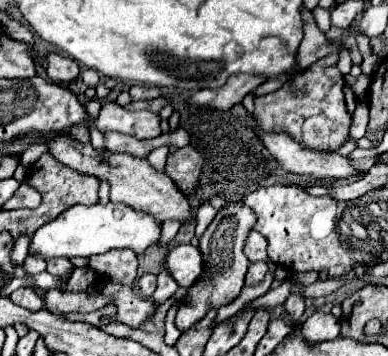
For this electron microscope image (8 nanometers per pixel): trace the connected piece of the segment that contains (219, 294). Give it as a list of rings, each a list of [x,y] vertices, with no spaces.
[[[229,200],[219,212],[217,216],[211,220],[211,224],[207,226],[205,234],[201,236],[201,244],[199,250],[203,254],[205,260],[205,270],[201,274],[201,280],[197,280],[197,284],[193,284],[189,288],[189,294],[179,300],[179,312],[175,318],[175,326],[185,332],[187,328],[191,328],[193,322],[201,320],[201,316],[205,316],[205,308],[209,308],[209,304],[213,304],[215,308],[229,304],[239,290],[243,288],[243,278],[249,266],[247,256],[243,254],[243,246],[245,240],[249,236],[249,232],[253,230],[253,224],[257,222],[255,212],[245,206],[241,200]]]

